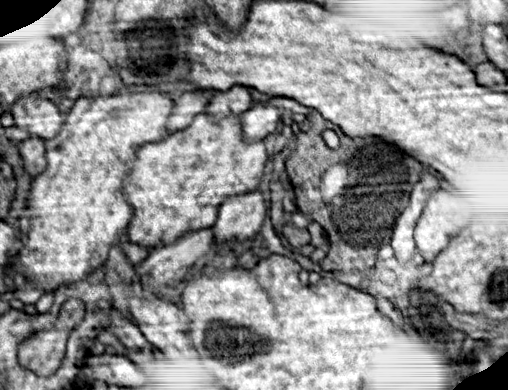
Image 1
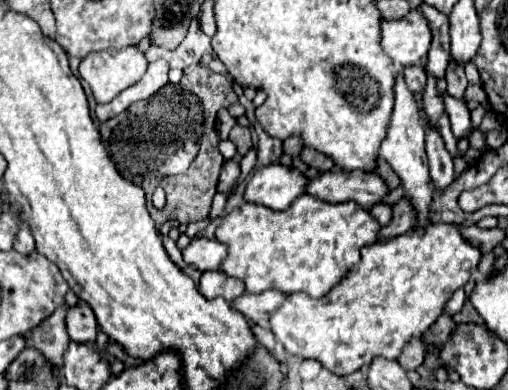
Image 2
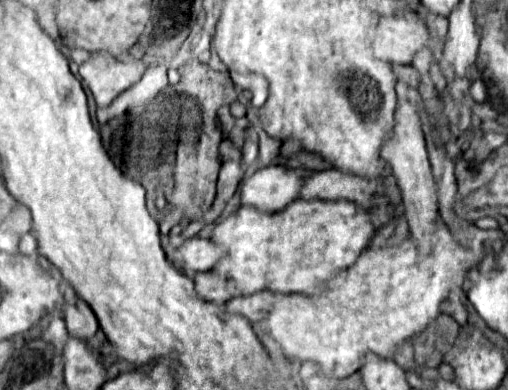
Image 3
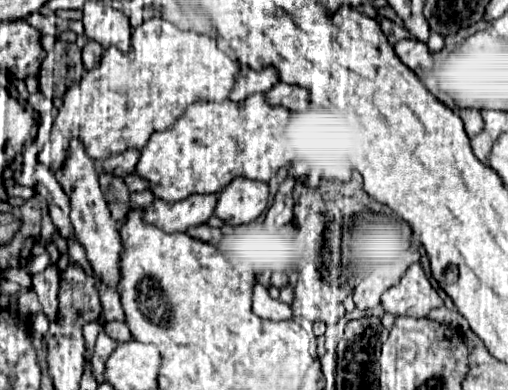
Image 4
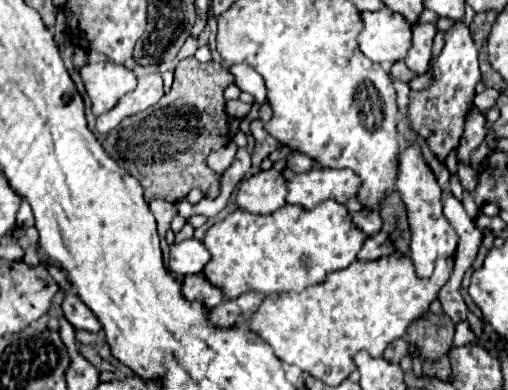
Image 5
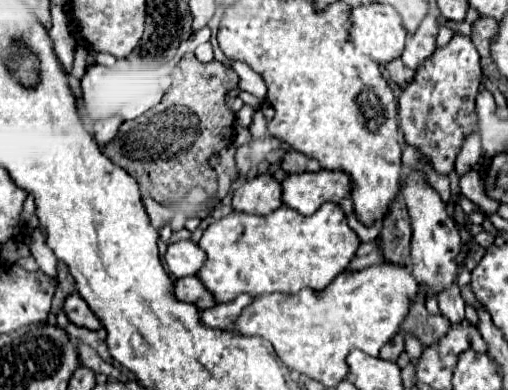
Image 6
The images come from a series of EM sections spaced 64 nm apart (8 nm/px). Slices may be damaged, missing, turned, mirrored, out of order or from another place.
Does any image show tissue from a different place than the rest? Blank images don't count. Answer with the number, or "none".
none

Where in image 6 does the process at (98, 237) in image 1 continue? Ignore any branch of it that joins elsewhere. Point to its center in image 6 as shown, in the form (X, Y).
(313, 332)

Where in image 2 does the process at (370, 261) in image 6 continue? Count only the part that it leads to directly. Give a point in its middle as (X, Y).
(403, 216)

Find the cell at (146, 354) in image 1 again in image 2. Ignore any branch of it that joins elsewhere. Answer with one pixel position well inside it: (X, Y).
(442, 165)

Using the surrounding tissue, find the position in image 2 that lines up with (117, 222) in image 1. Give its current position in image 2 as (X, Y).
(383, 249)

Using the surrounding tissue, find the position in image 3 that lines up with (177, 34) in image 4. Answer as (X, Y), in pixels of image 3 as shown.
(313, 363)

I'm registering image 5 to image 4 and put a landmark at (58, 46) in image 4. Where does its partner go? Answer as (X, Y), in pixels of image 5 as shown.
(433, 364)

